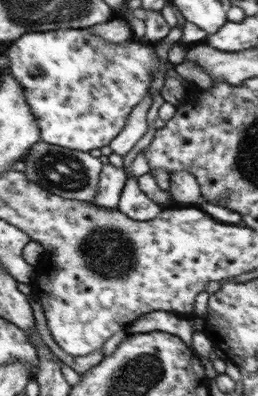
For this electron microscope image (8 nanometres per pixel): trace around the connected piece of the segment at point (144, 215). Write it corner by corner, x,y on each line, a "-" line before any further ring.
126,176
126,185
121,191
118,210
135,221
149,221
159,215
162,207
139,190
138,179
135,176

